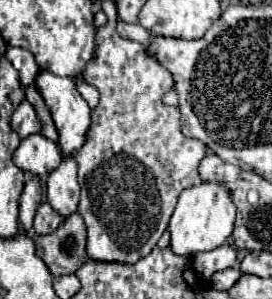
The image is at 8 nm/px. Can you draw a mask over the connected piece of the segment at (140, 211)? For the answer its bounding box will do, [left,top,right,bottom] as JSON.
[75,28,207,264]

